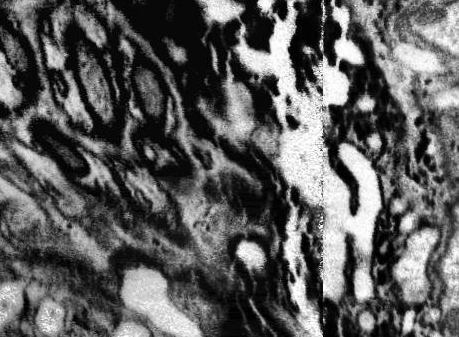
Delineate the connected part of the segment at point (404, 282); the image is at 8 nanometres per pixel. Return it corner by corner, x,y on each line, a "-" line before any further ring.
420,226
418,230
414,230
414,232
408,236
402,254
400,254
396,260
392,260
392,264
390,264
390,268
388,268
388,280
392,282
392,286
396,286
396,304
398,304
400,310
422,306
422,304
426,302
426,298
430,296
430,288
432,288
432,286
428,284
426,268
428,268
430,254
434,252
434,248
436,248
436,244
438,244
438,238
440,238
438,228

